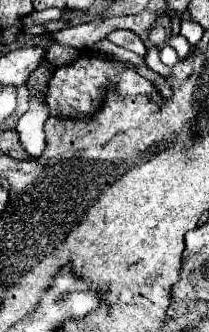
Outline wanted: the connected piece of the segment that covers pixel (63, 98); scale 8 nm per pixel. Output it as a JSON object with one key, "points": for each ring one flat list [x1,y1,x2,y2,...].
{"points":[[90,49,80,51,80,55,72,63,54,71,54,75,48,83,46,101,48,101,52,117,74,119,78,115,88,115,88,113,98,111,112,91,118,93,120,97,124,97,124,95,148,95,152,103,162,103,162,97,156,91,156,87,150,81,146,81,142,75,138,75,136,67,122,63,122,61,100,59]]}

